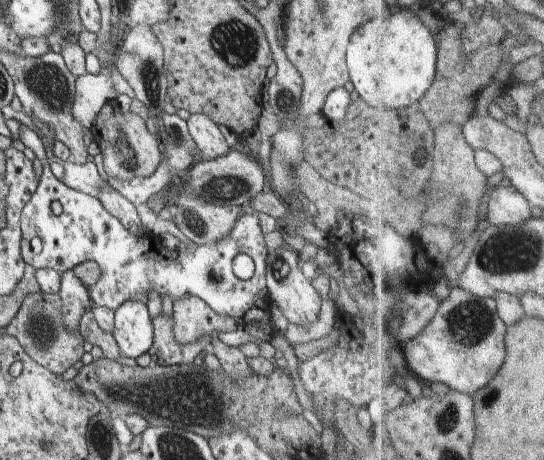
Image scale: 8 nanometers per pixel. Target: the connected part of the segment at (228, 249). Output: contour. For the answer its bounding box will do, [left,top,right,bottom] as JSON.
[20,162,274,328]

